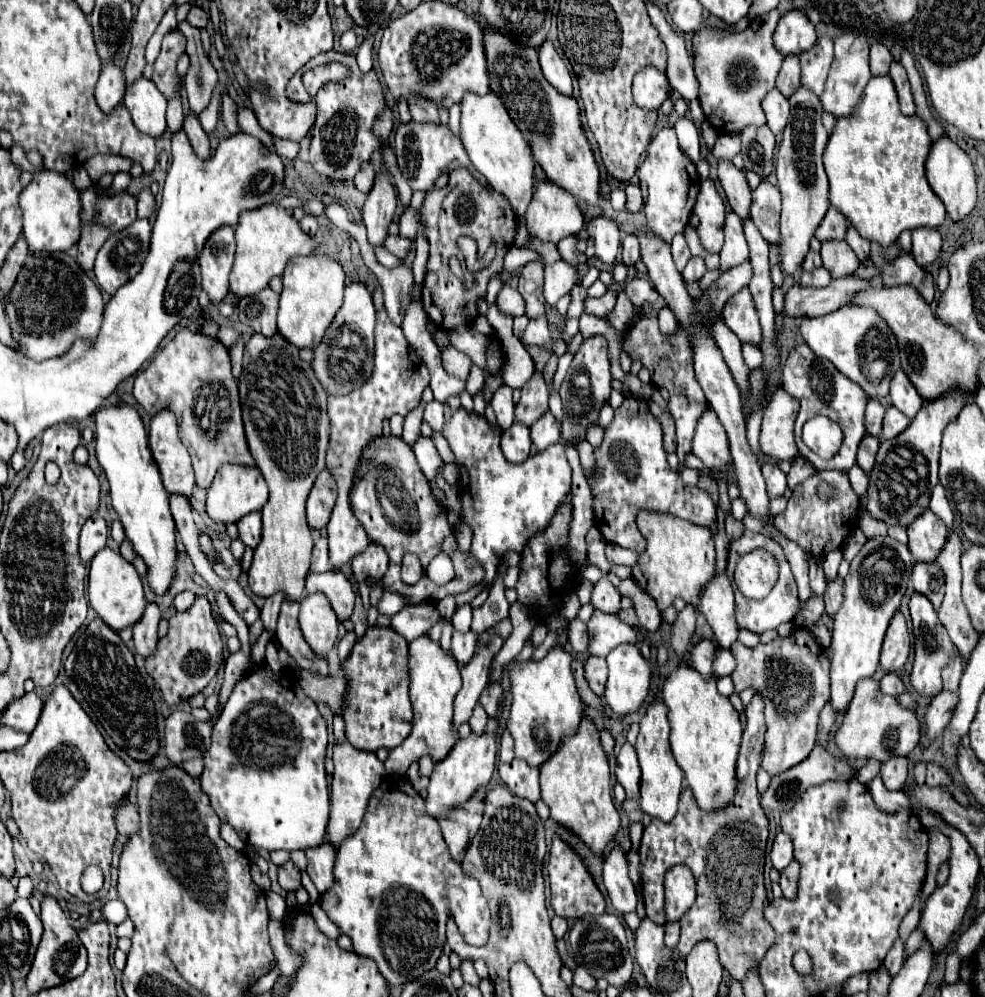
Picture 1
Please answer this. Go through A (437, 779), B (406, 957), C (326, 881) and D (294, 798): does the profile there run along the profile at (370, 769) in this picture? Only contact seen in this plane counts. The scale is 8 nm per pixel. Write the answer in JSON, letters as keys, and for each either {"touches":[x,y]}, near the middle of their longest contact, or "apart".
{"A":"apart","B":{"touches":[363,814]},"C":{"touches":[330,843]},"D":{"touches":[329,811]}}

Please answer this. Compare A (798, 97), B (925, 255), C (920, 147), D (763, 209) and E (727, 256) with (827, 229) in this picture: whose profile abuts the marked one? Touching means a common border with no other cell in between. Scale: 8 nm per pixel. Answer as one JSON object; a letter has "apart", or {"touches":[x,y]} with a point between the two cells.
{"A":{"touches":[820,221]},"B":"apart","C":{"touches":[841,212]},"D":"apart","E":"apart"}

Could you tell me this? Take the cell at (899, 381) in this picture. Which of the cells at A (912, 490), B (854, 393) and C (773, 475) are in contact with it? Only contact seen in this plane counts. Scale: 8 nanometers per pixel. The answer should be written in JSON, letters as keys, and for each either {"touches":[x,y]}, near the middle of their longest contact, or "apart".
{"A":{"touches":[919,410]},"B":"apart","C":"apart"}

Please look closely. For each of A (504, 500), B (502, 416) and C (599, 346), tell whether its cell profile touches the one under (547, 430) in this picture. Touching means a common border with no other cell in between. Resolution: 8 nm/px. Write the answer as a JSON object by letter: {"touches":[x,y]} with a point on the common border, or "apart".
{"A":{"touches":[546,448]},"B":"apart","C":{"touches":[559,432]}}

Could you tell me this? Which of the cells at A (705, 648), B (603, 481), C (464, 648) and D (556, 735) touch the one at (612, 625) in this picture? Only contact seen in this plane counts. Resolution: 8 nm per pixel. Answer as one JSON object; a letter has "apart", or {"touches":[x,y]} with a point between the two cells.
{"A":"apart","B":"apart","C":"apart","D":"apart"}

